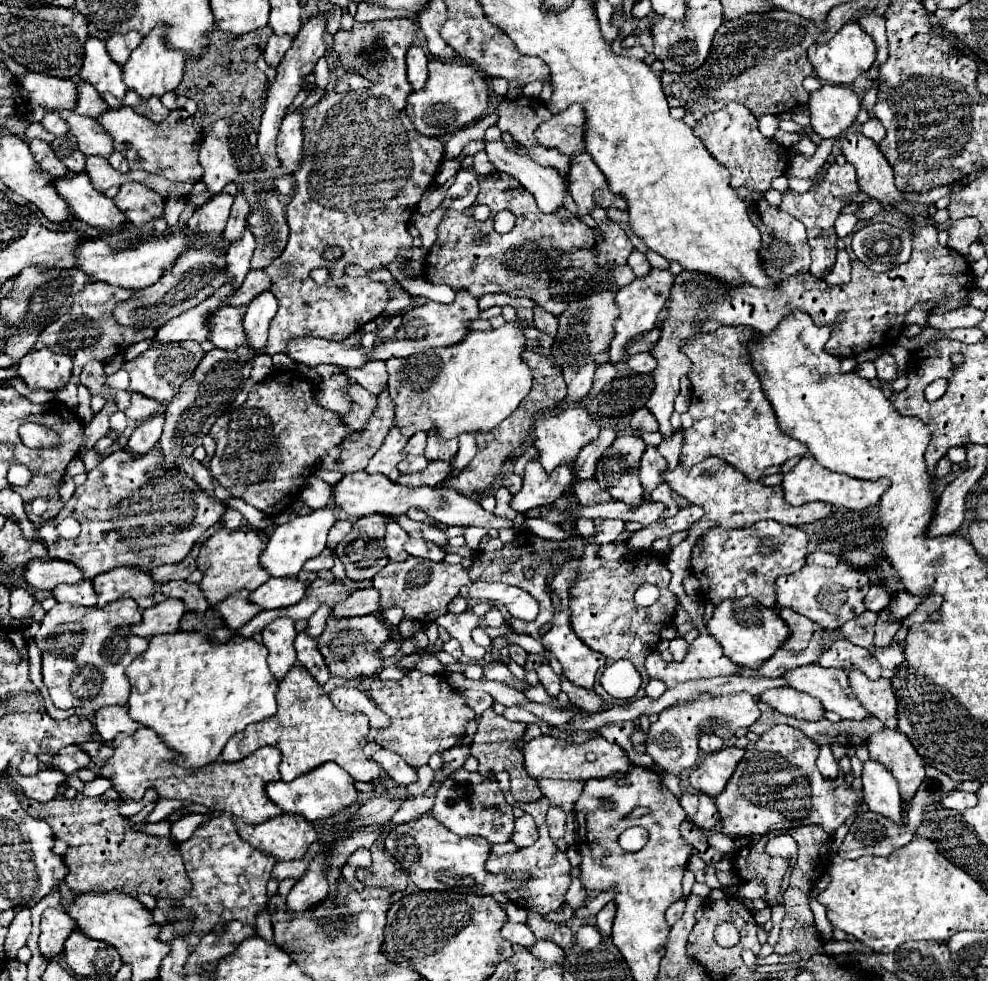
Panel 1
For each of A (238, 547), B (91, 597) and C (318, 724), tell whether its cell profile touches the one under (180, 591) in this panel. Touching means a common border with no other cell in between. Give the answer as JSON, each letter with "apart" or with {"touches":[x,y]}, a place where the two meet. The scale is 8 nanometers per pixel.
{"A":{"touches":[204,595]},"B":"apart","C":"apart"}

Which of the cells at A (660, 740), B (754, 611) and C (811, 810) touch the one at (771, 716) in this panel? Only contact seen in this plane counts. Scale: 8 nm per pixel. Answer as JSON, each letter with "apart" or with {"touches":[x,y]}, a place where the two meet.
{"A":{"touches":[760,714]},"B":"apart","C":{"touches":[780,724]}}

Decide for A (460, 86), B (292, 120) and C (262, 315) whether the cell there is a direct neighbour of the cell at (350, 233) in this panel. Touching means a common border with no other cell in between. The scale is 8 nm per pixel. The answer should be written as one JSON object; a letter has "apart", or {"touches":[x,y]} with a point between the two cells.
{"A":{"touches":[411,120]},"B":{"touches":[302,142]},"C":{"touches":[272,319]}}

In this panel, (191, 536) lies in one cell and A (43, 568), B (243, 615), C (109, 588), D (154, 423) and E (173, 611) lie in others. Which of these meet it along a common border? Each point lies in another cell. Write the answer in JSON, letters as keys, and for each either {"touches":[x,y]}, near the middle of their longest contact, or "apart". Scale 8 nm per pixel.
{"A":{"touches":[69,561]},"B":"apart","C":{"touches":[120,567]},"D":{"touches":[140,453]},"E":"apart"}

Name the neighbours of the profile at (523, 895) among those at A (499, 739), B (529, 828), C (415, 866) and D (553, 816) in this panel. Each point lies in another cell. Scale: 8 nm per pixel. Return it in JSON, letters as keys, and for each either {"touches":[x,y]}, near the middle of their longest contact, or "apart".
{"A":{"touches":[511,792]},"B":{"touches":[536,830]},"C":{"touches":[506,874]},"D":{"touches":[547,825]}}

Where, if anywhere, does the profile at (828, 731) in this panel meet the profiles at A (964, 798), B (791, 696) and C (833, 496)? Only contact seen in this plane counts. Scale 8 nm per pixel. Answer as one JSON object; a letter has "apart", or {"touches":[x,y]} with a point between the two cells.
{"A":"apart","B":{"touches":[815,720]},"C":"apart"}

